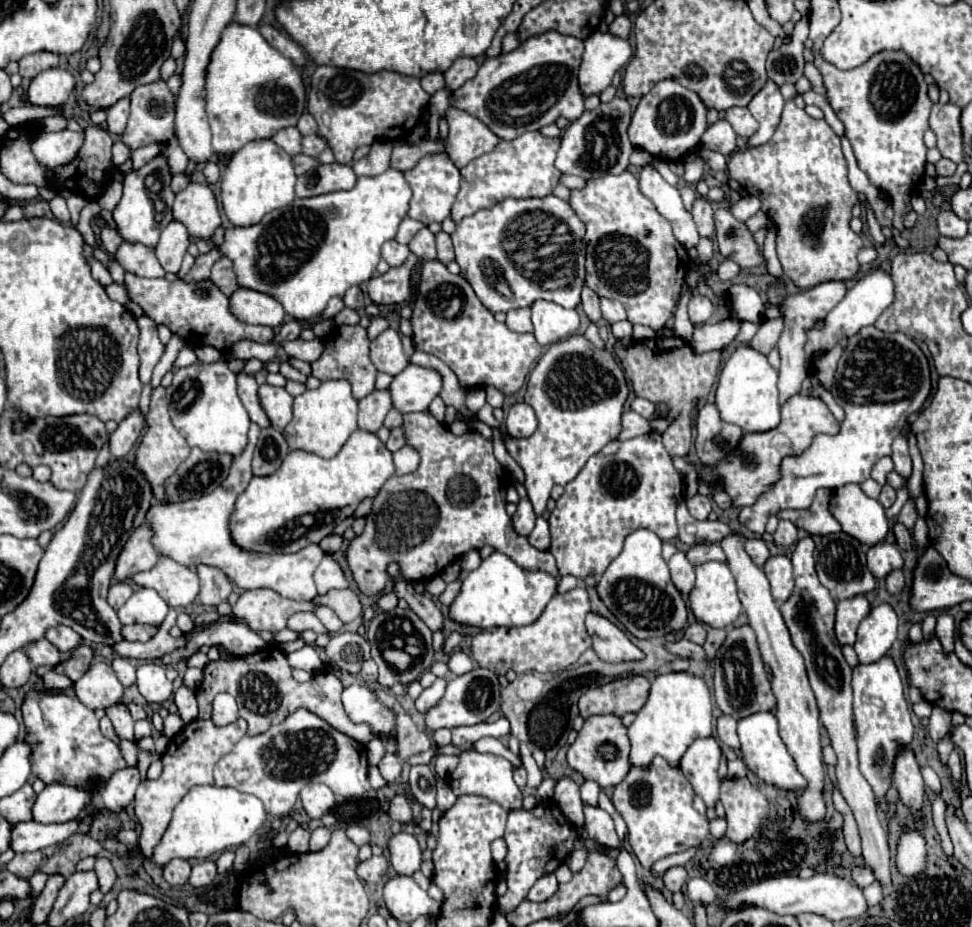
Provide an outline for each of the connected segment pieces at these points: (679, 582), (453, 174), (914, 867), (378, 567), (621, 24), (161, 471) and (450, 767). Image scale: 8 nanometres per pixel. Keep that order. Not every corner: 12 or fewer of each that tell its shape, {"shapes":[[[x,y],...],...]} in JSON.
{"shapes":[[[684,551],[668,561],[674,585],[682,593],[694,587],[694,565]],[[446,153],[404,173],[408,217],[424,225],[450,215],[460,171]],[[922,829],[904,833],[898,845],[898,869],[916,875],[926,865]],[[406,413],[420,467],[390,477],[346,559],[366,595],[386,563],[422,581],[484,545],[520,567],[492,441]],[[626,13],[618,15],[610,25],[614,35],[628,37],[632,23]],[[150,405],[138,469],[162,501],[166,475],[190,453],[166,405]],[[440,755],[436,773],[446,779],[458,767],[456,755]]]}

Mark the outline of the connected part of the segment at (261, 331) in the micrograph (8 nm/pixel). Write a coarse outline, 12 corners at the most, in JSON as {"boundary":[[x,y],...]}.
{"boundary":[[146,279],[128,295],[192,345],[228,351],[274,331],[240,321],[210,281]]}

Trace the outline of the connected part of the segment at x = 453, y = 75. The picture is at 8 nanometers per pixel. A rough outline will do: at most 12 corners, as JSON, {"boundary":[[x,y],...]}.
{"boundary":[[458,57],[444,73],[446,89],[456,91],[478,73],[472,57]]}

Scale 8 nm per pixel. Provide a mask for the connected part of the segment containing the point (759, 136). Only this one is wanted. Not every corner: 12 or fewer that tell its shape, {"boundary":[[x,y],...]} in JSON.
{"boundary":[[768,81],[748,103],[760,123],[748,145],[770,141],[778,127],[784,99]]}

